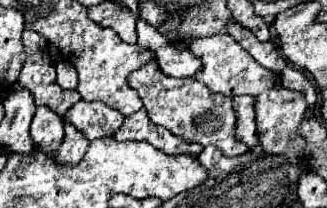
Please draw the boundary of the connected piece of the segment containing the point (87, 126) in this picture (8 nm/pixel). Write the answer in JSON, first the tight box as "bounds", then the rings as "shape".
{"bounds":[64,101,124,141],"shape":[[[78,101],[68,113],[64,115],[64,121],[72,123],[88,141],[94,141],[98,137],[114,137],[116,129],[124,123],[124,115],[120,115],[116,109],[100,103],[100,101]]]}

